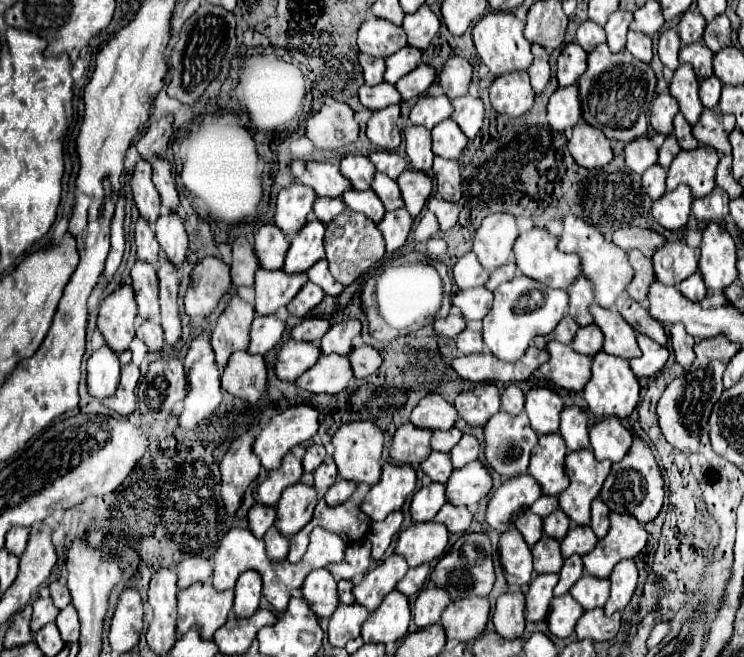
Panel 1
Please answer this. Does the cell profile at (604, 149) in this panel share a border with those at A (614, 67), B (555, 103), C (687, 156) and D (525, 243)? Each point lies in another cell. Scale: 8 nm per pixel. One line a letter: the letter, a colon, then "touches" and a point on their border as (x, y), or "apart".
A: touches (597, 129)
B: touches (575, 125)
C: apart
D: apart

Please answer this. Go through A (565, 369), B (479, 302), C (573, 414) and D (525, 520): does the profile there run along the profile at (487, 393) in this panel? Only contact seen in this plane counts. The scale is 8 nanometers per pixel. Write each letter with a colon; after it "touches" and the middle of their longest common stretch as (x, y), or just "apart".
A: apart
B: apart
C: apart
D: apart

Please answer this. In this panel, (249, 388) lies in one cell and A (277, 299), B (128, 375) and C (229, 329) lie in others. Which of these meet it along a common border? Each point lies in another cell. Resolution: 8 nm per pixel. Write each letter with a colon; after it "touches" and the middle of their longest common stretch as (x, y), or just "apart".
A: apart
B: apart
C: touches (230, 355)

